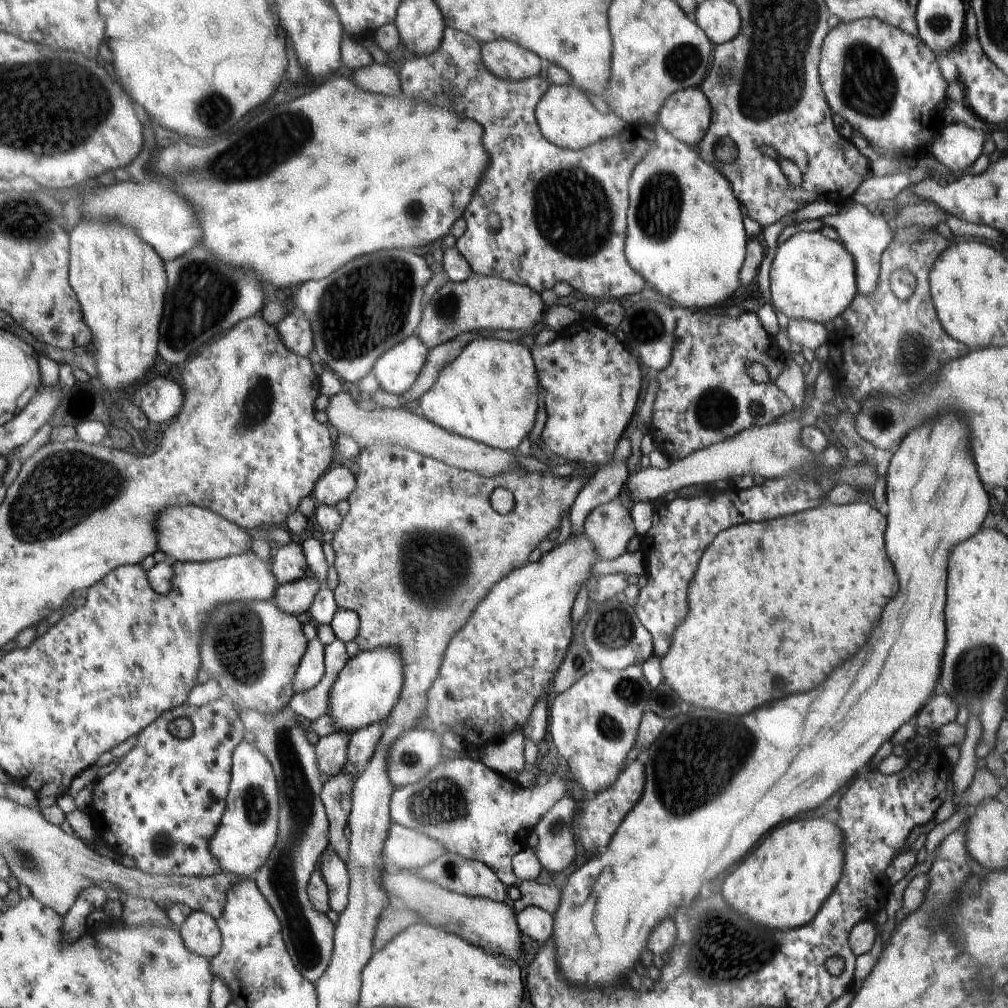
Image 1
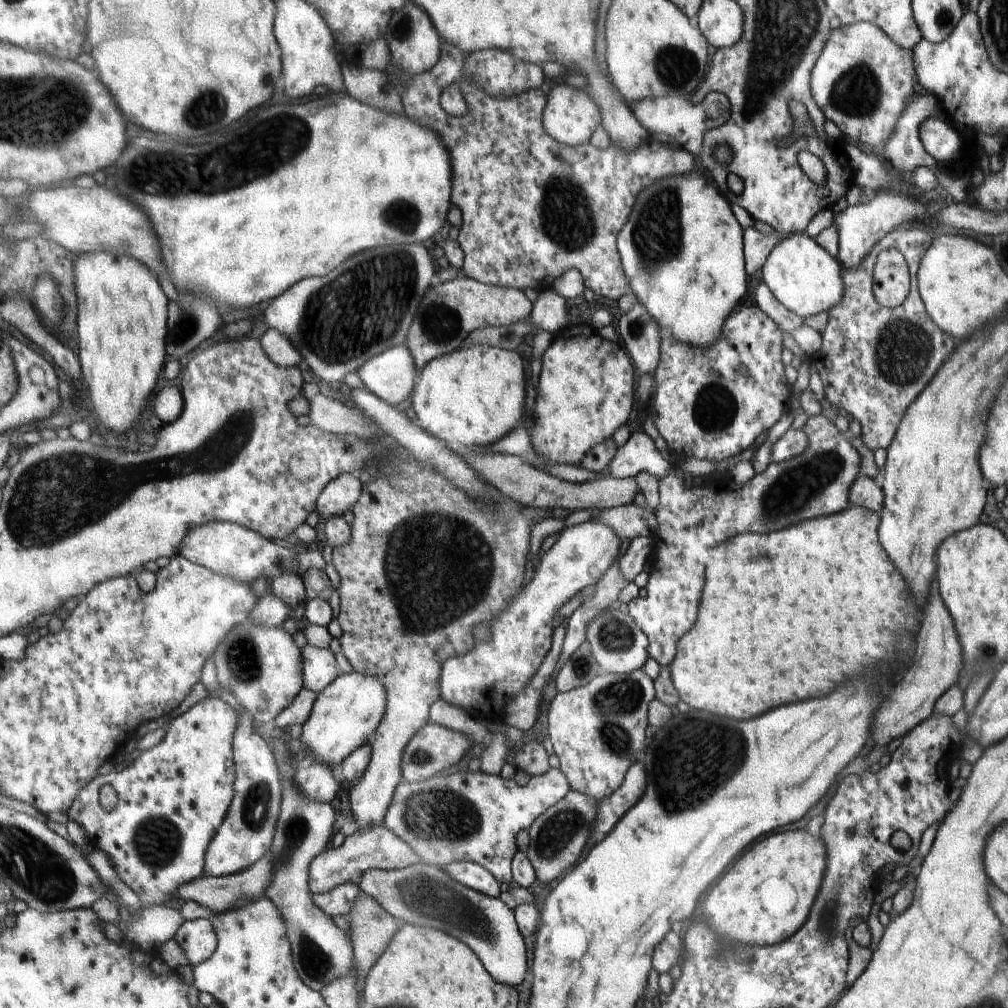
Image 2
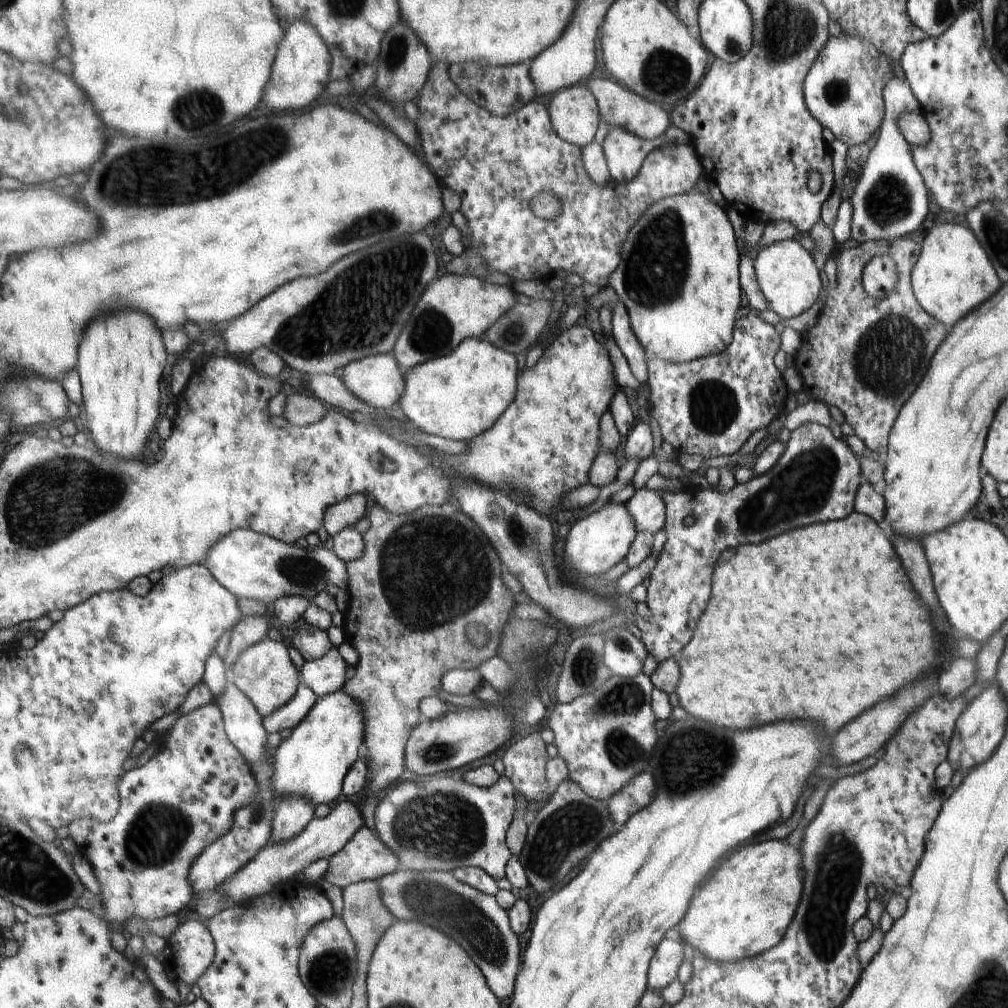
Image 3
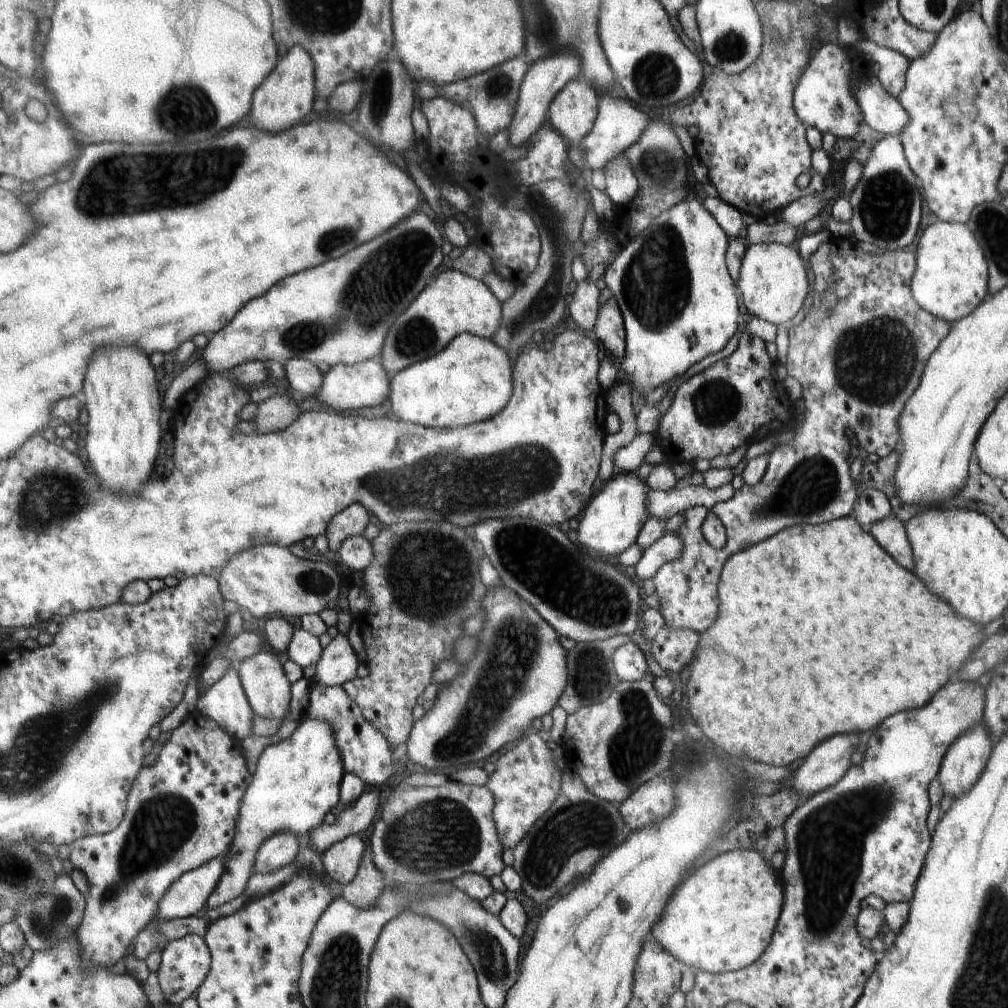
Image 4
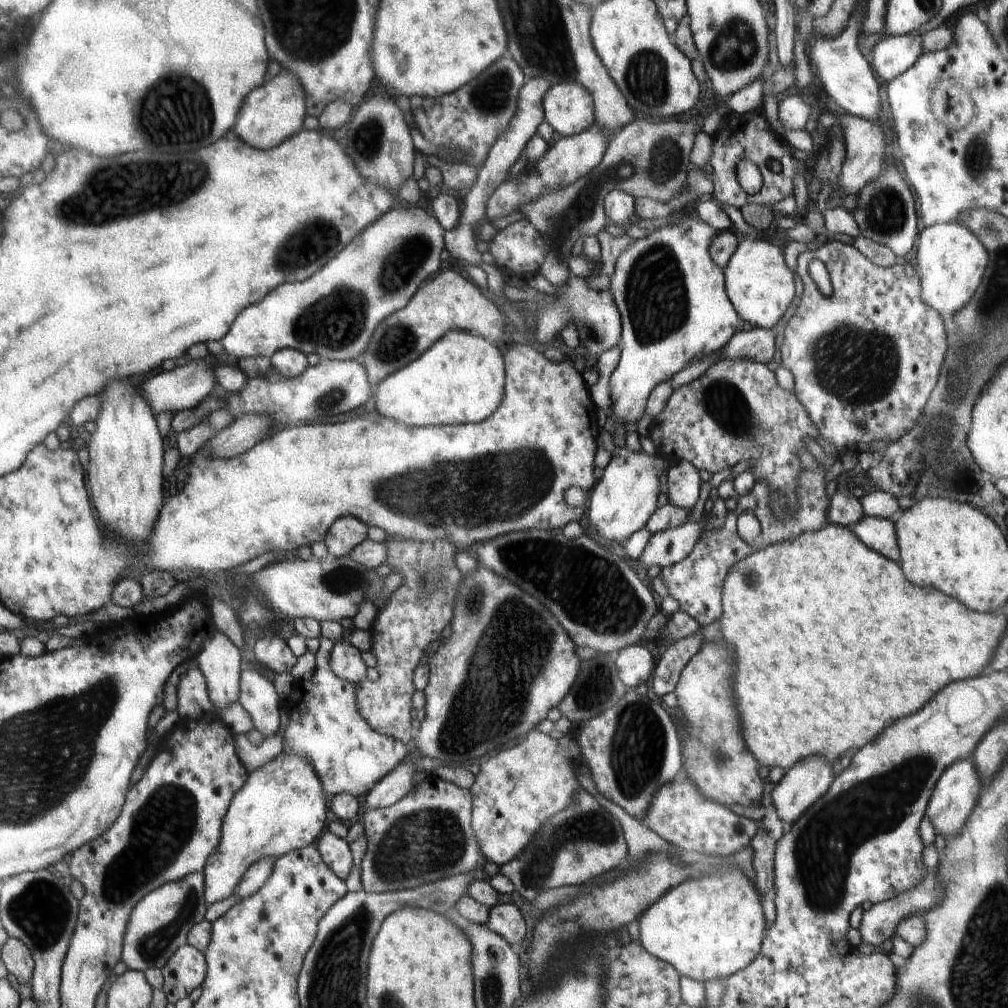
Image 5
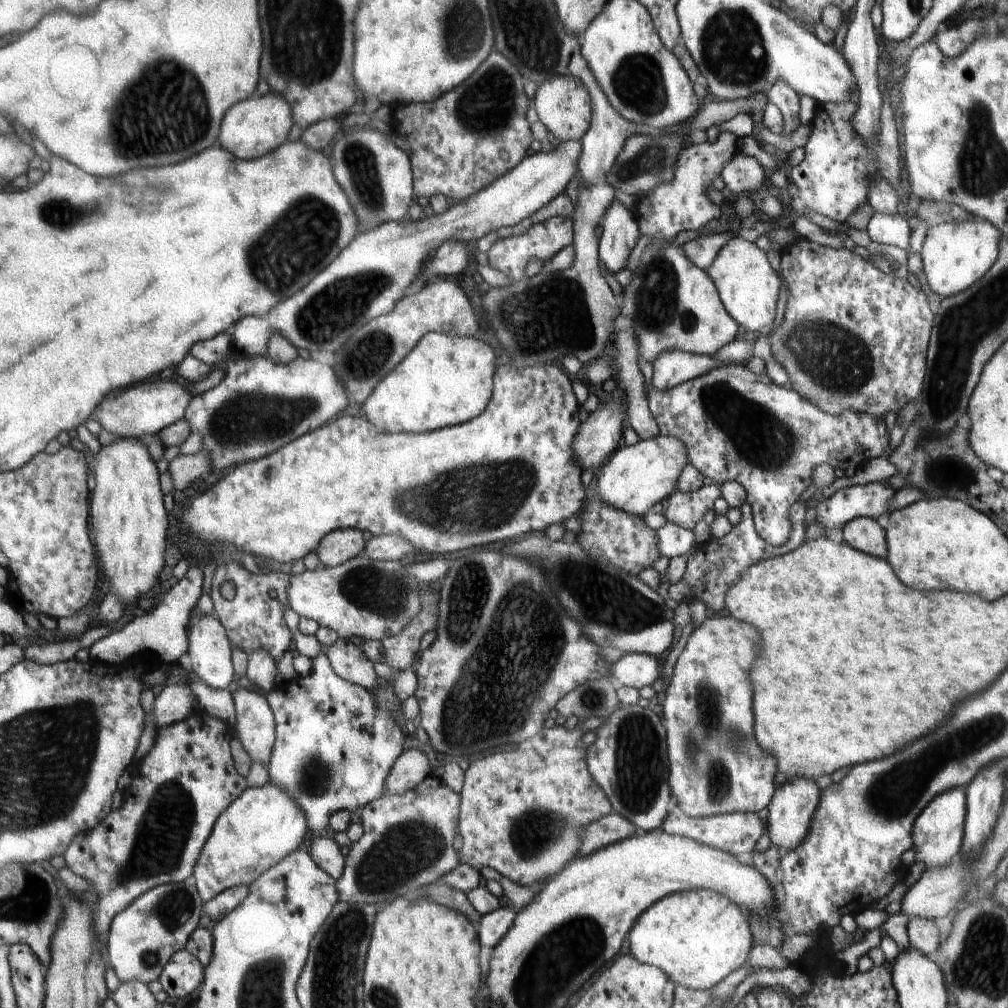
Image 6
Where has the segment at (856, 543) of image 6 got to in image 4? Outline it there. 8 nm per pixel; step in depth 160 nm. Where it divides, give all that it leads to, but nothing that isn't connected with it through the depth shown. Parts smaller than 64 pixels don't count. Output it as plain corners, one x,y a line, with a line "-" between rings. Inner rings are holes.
886,517
868,531
877,542
903,567
913,570
914,557
904,524
897,517

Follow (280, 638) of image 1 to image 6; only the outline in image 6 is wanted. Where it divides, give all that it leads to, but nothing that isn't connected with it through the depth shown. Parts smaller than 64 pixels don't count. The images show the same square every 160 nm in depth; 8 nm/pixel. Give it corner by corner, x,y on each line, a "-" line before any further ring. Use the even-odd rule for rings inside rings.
234,686
231,690
236,708
236,734
252,762
269,764
276,744
277,728
273,710
258,689

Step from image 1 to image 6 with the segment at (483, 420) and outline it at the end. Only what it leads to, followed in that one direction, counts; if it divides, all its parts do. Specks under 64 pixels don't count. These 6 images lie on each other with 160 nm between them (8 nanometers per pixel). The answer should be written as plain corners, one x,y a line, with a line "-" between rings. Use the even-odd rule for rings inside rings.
444,333
426,334
418,346
414,346
414,354
398,366
398,370
390,373
374,390
374,398
362,406
365,418
368,418
380,432
420,433
447,428
473,421
484,413
494,390
494,368
496,356
488,344
475,337
460,337

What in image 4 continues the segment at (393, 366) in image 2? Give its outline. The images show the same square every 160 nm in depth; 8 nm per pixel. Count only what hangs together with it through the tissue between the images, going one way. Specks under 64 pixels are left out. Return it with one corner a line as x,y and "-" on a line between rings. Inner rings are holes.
380,356
353,365
334,365
328,372
323,373
322,384
317,390
316,398
322,404
333,408
334,412
339,413
344,410
372,408
372,406
378,406
389,396
389,390
392,388
389,380
389,375
385,367
382,366

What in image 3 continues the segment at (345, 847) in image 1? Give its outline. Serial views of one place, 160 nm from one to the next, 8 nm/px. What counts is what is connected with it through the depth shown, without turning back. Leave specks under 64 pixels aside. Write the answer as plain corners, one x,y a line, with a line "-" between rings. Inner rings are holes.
396,870
379,878
378,884
381,899
396,920
422,921
445,933
469,953
498,998
512,996
522,962
520,945
509,925
507,911
499,907
493,896
458,882
451,871

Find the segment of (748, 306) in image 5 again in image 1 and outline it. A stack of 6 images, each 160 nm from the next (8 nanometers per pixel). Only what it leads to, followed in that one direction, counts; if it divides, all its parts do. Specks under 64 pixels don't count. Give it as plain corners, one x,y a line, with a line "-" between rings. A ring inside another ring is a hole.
820,231
797,232
777,246
770,272
770,290
774,304
788,318
806,319
820,324
834,320
844,314
857,296
856,269
854,259
838,240
824,236

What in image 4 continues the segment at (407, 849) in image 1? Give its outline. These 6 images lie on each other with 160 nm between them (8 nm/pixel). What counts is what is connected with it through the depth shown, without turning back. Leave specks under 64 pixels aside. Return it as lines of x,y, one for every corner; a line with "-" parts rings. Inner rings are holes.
350,835
335,842
322,853
326,874
340,886
348,885
357,876
365,848
364,842
357,835

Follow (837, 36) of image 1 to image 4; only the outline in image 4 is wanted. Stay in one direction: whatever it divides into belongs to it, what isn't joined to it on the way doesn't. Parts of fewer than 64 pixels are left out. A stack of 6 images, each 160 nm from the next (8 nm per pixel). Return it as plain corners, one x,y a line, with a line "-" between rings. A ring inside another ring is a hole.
822,44
818,50
813,52
809,63
810,66
806,66
806,74
802,74
794,93
794,110
797,113
797,119
806,125
806,128
816,128
821,133
829,132
834,134
836,138
853,137
859,130
860,122
863,122
862,113
851,92
851,80
854,78
854,72
859,63
859,55
856,51
844,50
836,44

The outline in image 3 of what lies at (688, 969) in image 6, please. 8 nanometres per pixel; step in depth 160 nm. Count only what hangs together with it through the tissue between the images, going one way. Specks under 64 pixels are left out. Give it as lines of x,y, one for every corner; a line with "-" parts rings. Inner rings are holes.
768,840
754,844
754,848
746,846
734,851
697,890
684,920
678,923
675,932
682,935
688,951
695,949
717,963
736,962
773,949
787,931
800,900
803,881
801,862
798,850
778,840

